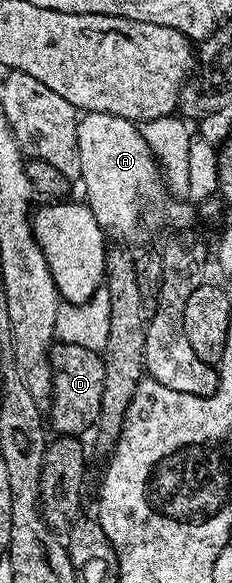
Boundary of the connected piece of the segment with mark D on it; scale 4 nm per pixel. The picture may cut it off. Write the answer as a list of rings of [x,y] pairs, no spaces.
[[[57,343],[49,351],[49,365],[53,369],[53,396],[47,405],[47,421],[52,432],[81,435],[84,429],[92,430],[97,424],[99,403],[103,403],[105,364],[101,353],[87,347]]]

